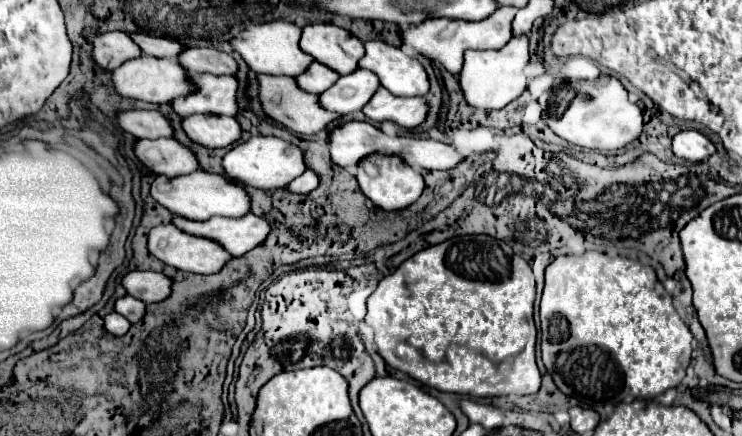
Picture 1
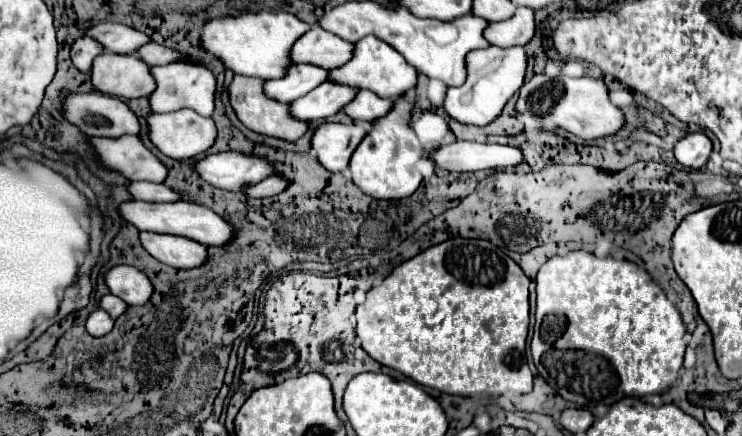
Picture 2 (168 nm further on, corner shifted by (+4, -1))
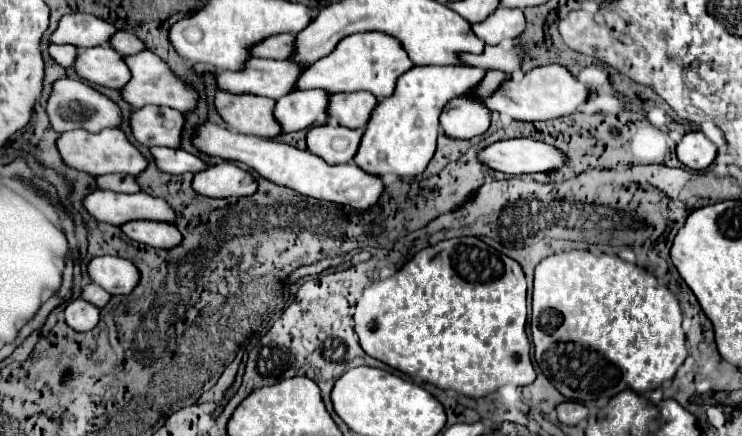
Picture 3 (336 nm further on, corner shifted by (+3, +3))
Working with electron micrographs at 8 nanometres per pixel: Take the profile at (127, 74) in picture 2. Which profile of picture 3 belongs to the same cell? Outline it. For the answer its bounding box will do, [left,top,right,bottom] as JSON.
[73,44,131,90]

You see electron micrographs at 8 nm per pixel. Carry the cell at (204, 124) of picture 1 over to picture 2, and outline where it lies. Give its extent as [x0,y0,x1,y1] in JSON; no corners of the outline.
[150,110,216,158]

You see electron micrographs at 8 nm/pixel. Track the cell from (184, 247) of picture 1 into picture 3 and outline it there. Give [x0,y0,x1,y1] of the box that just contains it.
[119,220,181,248]

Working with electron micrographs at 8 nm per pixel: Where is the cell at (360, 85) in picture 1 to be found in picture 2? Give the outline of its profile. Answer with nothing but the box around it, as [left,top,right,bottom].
[292,82,358,120]

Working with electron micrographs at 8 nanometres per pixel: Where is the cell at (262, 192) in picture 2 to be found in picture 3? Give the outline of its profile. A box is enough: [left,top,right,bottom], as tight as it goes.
[193,162,257,198]

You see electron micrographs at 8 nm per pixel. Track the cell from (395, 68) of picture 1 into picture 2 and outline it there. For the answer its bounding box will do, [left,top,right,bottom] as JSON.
[328,36,418,98]

